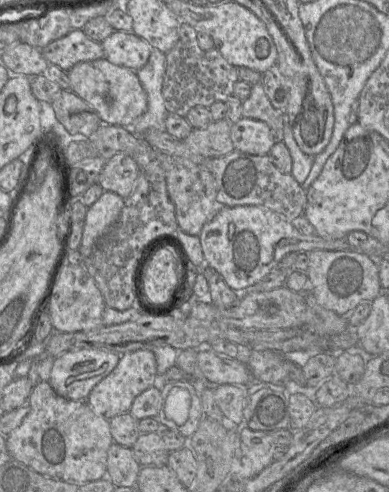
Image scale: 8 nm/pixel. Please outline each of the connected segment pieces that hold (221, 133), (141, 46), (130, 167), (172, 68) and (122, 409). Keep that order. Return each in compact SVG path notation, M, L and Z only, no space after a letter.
M227 119L212 121L204 128L193 128L183 140L188 148L205 157L222 157L235 148L230 136L232 123Z
M116 31L102 43L104 57L111 63L137 71L150 57L152 47L133 31Z
M118 152L104 165L97 183L104 191L111 191L128 198L134 190L140 168L129 154Z
M186 22L178 26L178 40L166 53L162 96L166 110L185 117L195 106L210 107L216 101L226 102L233 95L234 84L239 80L237 68L226 61L216 48L203 50L197 40L197 31Z
M153 351L127 352L121 355L114 370L92 389L86 402L96 415L110 420L117 415L129 412L134 399L146 389L154 386L157 375L157 362Z

